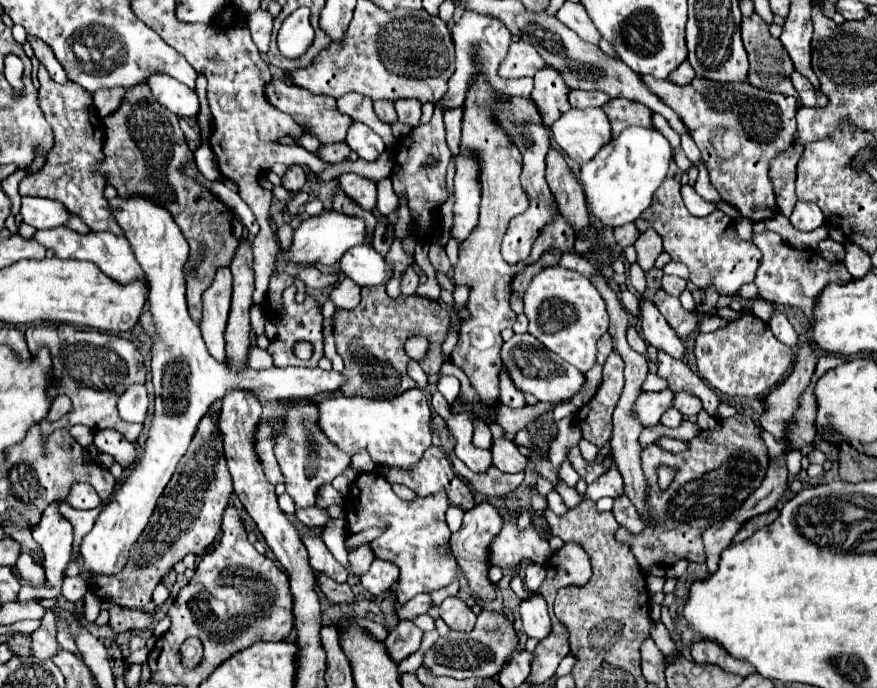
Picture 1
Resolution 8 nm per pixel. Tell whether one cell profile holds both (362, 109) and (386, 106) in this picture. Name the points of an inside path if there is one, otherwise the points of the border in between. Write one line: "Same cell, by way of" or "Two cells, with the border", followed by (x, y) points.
Two cells, with the border (372, 101), (375, 113), (379, 116), (379, 119), (391, 125)

